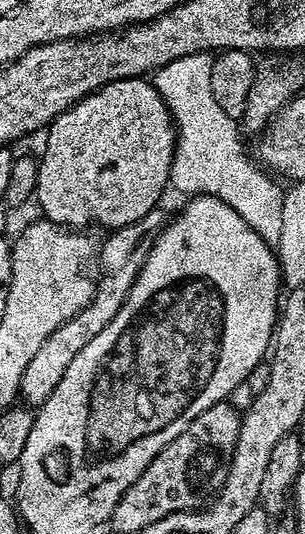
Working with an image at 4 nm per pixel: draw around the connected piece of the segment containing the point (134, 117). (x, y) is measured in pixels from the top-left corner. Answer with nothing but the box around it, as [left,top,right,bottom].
[34,78,176,229]

